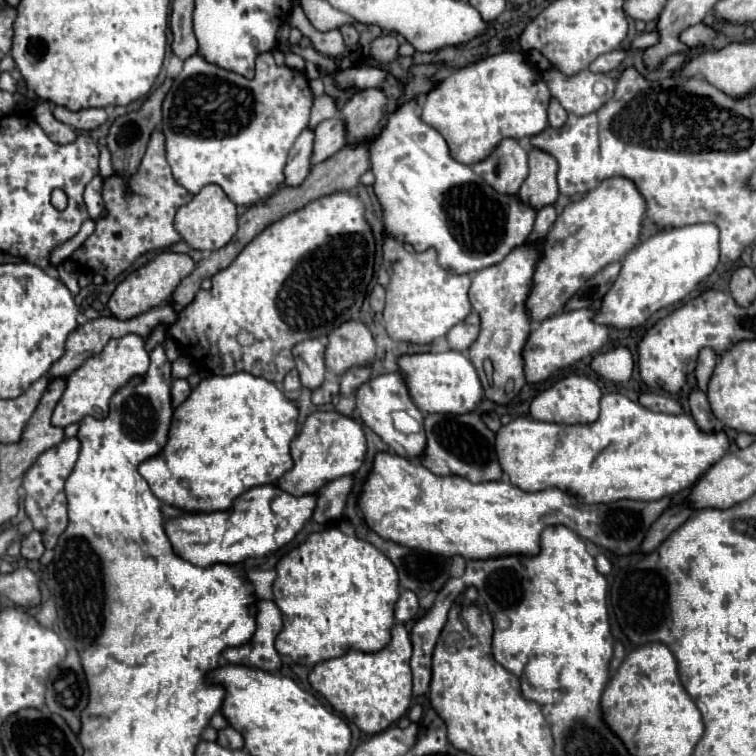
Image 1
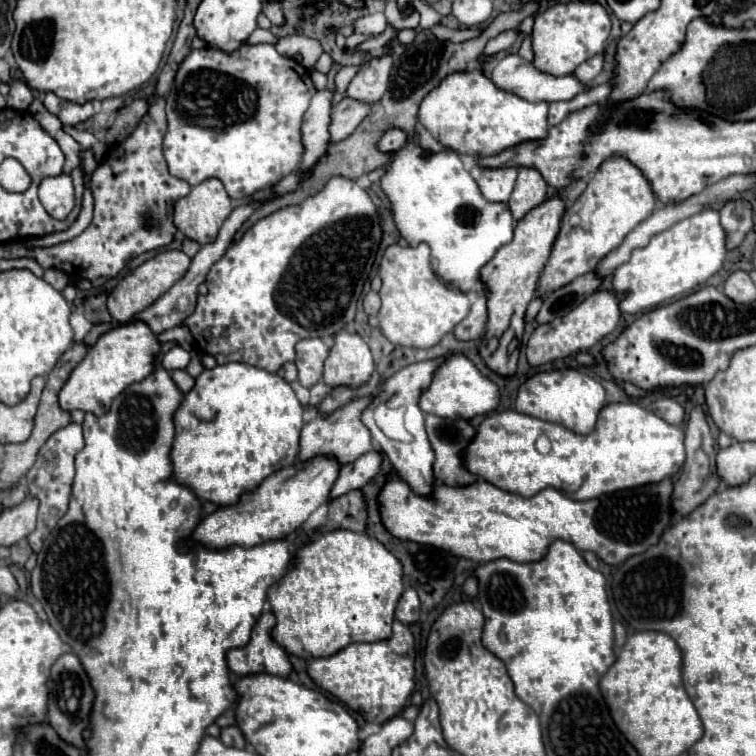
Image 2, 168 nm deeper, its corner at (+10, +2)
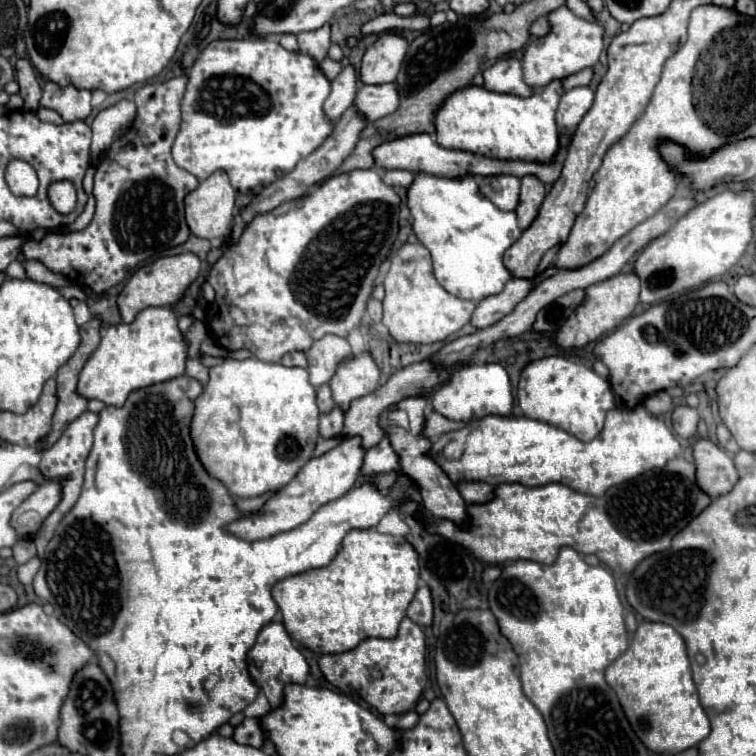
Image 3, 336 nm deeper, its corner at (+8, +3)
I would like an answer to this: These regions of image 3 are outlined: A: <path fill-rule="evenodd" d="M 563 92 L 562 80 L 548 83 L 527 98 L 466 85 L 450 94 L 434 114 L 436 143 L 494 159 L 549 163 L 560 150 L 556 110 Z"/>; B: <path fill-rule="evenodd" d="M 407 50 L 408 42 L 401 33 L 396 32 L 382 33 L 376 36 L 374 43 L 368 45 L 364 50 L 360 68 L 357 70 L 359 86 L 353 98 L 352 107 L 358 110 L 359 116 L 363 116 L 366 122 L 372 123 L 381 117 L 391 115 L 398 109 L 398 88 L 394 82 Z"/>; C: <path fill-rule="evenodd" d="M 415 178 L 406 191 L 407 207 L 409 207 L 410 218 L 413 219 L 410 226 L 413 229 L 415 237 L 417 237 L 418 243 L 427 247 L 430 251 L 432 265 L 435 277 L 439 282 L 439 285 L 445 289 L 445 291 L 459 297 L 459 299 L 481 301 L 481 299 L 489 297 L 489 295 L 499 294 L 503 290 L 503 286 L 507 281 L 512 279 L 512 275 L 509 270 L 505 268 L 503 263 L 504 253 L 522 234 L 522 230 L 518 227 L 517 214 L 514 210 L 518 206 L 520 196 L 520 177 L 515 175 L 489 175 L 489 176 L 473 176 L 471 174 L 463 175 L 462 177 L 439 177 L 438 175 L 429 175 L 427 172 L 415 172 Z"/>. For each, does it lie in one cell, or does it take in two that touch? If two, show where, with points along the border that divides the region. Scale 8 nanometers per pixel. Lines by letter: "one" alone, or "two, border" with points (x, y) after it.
A: one
B: two, border (393, 82), (376, 83), (359, 84)
C: two, border (477, 177), (478, 188), (495, 205), (503, 210), (513, 211)

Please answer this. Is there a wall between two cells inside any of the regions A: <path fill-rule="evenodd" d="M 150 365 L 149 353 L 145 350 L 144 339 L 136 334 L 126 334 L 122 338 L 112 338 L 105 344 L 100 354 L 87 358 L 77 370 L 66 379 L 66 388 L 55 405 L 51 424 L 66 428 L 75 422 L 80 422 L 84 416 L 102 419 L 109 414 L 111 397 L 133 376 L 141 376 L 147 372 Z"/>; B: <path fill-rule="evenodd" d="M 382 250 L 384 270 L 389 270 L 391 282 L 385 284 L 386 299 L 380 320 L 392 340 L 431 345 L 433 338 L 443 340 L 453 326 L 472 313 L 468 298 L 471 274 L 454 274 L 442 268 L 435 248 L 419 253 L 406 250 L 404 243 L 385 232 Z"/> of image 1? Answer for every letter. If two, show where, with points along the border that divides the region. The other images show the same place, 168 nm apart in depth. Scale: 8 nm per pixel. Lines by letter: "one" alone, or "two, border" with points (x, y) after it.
A: one
B: one

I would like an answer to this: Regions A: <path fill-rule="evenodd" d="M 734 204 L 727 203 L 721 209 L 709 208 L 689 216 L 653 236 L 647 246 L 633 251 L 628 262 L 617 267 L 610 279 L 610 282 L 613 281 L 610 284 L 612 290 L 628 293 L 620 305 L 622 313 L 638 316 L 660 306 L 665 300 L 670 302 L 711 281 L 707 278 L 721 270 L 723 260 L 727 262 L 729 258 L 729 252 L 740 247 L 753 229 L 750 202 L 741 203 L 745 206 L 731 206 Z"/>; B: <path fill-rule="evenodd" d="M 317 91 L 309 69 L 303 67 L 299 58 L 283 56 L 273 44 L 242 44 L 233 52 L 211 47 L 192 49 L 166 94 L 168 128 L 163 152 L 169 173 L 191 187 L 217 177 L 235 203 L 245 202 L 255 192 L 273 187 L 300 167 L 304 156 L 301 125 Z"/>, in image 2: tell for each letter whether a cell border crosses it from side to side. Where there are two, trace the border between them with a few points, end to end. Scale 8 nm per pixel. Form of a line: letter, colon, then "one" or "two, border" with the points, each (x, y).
A: two, border (720, 209), (719, 220), (727, 233), (727, 249), (729, 251)
B: one

